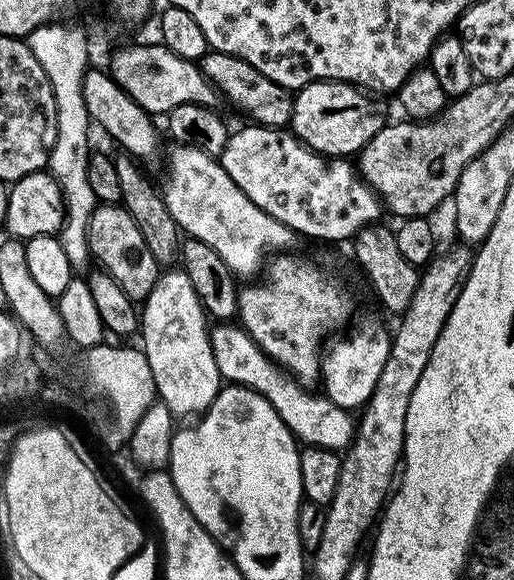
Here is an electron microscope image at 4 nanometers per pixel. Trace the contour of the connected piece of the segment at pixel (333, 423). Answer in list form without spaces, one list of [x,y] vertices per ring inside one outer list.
[[[229,320],[218,321],[209,331],[209,339],[211,340],[211,348],[215,352],[215,364],[219,364],[219,372],[222,379],[229,384],[251,388],[255,393],[264,396],[267,404],[271,404],[271,408],[275,408],[275,412],[279,412],[279,416],[285,421],[287,428],[302,443],[310,446],[322,446],[328,450],[341,452],[352,442],[355,433],[354,415],[349,415],[352,413],[346,407],[335,404],[331,399],[325,397],[324,393],[317,392],[317,394],[312,394],[314,391],[310,387],[302,386],[278,362],[270,360],[259,348],[259,344],[255,344],[255,340],[251,340],[249,333],[241,329],[240,325],[234,324]]]

